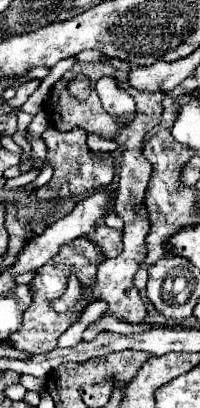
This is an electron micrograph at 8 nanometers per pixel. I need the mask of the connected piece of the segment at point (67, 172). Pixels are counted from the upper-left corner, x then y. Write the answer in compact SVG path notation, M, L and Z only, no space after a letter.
M47 128L41 138L47 144L47 162L53 166L53 178L35 192L37 200L57 200L63 196L77 196L109 186L113 182L115 158L107 154L103 156L93 154L87 146L87 132L83 128L75 128L69 132Z

